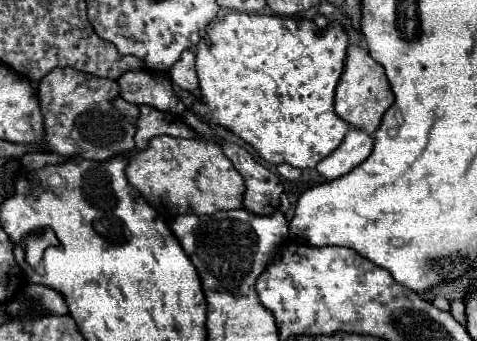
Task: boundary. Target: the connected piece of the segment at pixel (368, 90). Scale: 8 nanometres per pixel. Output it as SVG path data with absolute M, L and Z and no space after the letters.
M351 46L349 54L347 54L345 72L343 72L343 76L337 84L337 90L335 90L335 106L333 106L335 114L341 120L345 120L351 128L373 134L379 128L381 118L391 104L393 104L393 92L391 92L385 72L383 72L383 66L377 64L369 56L367 50L359 48L359 46Z

